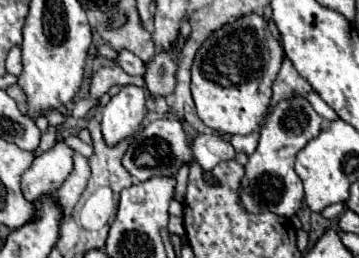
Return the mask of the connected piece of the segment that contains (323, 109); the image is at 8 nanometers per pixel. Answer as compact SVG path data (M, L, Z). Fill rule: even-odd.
M310 92L306 98L308 98L308 102L312 104L312 108L314 108L314 110L324 118L324 120L332 122L332 120L338 118L338 114L336 114L336 112L334 112L334 110L332 110L332 108L330 108L330 106L328 106L328 104L326 104L326 102L316 94L316 92Z

